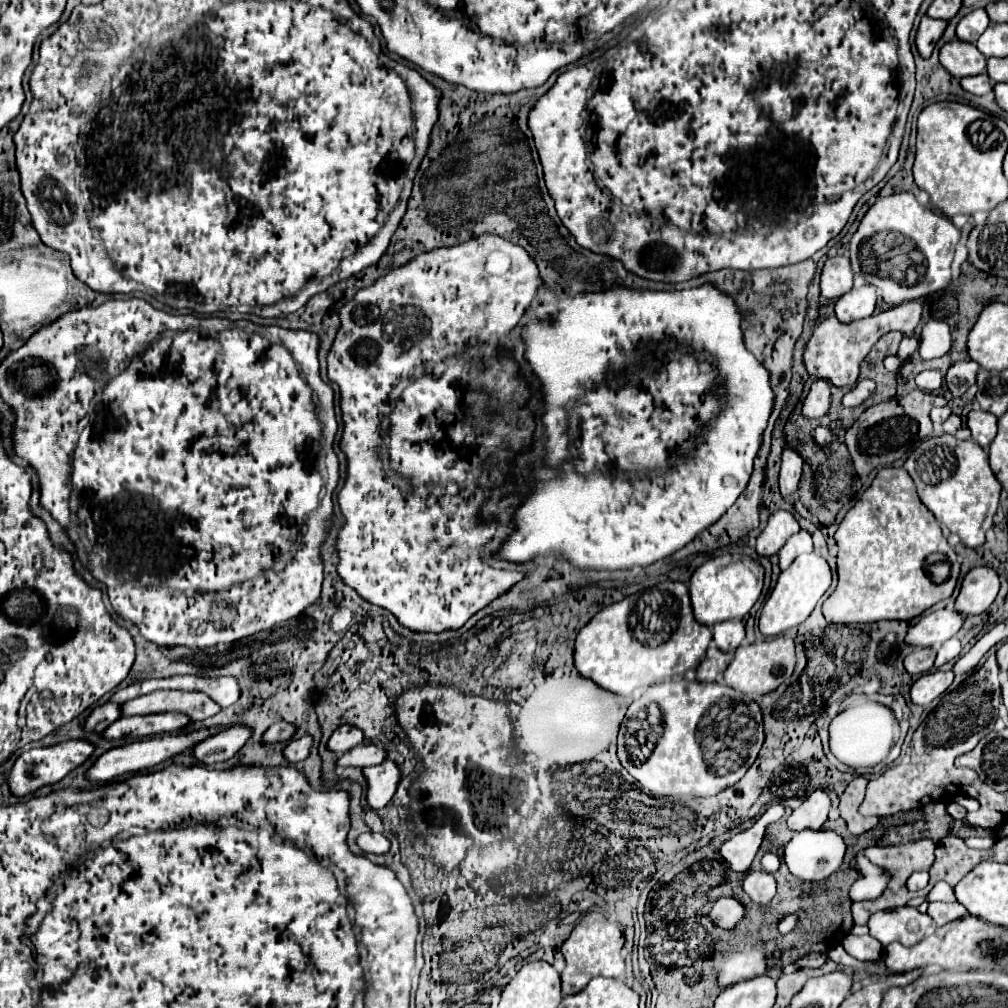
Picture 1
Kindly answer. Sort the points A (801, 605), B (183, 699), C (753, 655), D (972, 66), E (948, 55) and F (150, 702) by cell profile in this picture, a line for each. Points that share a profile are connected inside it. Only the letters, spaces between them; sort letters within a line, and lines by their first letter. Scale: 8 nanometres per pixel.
A
B F
C
D E

